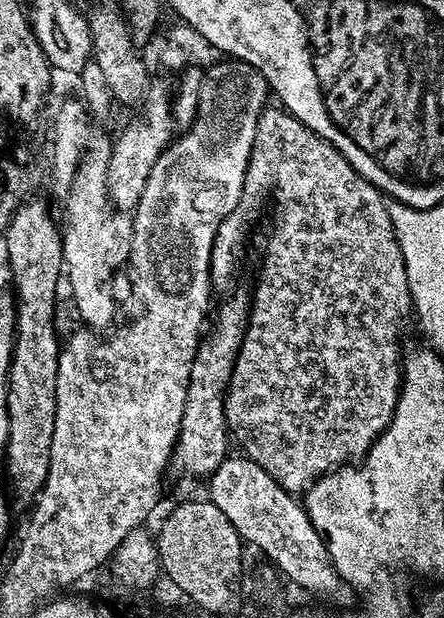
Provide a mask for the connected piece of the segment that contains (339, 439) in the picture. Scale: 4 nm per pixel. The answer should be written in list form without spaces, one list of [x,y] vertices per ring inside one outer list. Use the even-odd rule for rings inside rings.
[[[266,108],[260,113],[258,132],[254,136],[254,148],[248,161],[248,171],[244,181],[244,195],[216,233],[212,249],[212,285],[217,291],[224,290],[236,274],[236,265],[244,254],[244,241],[248,238],[248,221],[252,213],[264,202],[264,197],[272,190],[272,231],[268,234],[268,251],[264,254],[264,263],[260,266],[260,279],[256,282],[256,295],[250,298],[248,330],[244,333],[244,342],[230,376],[228,395],[224,397],[224,415],[228,421],[231,437],[241,446],[243,457],[254,461],[264,468],[289,493],[303,495],[324,474],[338,470],[342,466],[356,464],[368,453],[368,449],[380,438],[380,434],[392,423],[396,405],[400,399],[402,381],[402,353],[400,354],[400,337],[408,326],[408,317],[413,317],[412,293],[406,276],[406,260],[402,248],[396,239],[390,216],[386,212],[386,198],[370,184],[326,139],[306,128],[283,108]]]

